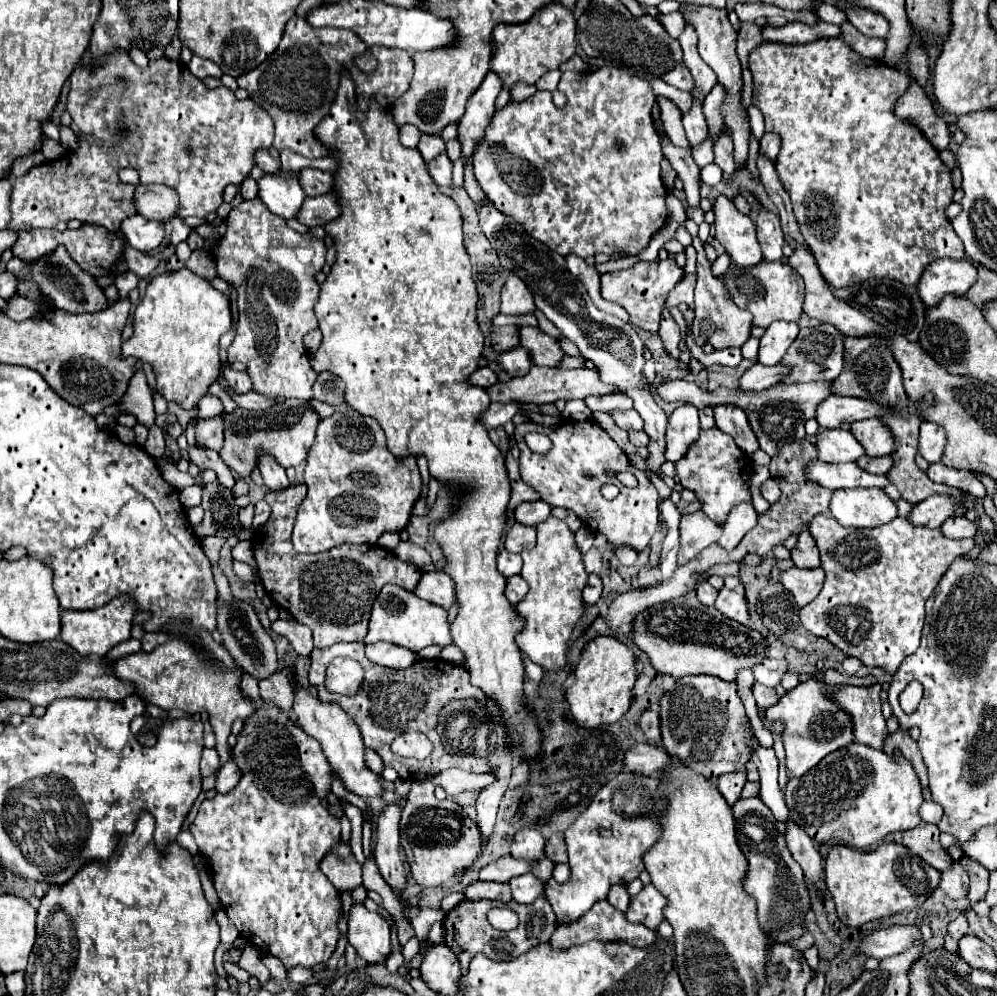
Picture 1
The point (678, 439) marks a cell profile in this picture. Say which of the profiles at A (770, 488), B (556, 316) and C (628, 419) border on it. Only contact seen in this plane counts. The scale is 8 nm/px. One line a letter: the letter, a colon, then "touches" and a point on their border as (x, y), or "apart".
A: apart
B: touches (665, 440)
C: apart

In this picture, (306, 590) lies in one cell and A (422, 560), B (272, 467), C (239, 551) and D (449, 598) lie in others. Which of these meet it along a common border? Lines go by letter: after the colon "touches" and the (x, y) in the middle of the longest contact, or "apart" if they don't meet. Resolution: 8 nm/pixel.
A: touches (405, 561)
B: touches (280, 490)
C: touches (255, 559)
D: touches (418, 581)

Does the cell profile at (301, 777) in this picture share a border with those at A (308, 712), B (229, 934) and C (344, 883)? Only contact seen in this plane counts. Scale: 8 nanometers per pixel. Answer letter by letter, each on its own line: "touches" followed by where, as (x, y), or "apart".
A: touches (314, 738)
B: touches (231, 921)
C: touches (325, 874)

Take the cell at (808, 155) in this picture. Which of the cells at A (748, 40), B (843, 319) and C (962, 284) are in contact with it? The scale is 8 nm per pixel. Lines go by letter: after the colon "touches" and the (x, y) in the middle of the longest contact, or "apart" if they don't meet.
A: touches (750, 51)
B: touches (817, 266)
C: touches (936, 259)

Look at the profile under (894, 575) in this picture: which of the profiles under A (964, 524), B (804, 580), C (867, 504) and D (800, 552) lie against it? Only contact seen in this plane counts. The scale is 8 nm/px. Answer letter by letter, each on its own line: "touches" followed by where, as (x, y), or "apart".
A: touches (956, 539)
B: touches (821, 588)
C: touches (858, 527)
D: touches (816, 544)

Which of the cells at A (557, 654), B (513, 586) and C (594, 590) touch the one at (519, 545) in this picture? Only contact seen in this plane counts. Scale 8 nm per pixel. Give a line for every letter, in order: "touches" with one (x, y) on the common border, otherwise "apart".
A: touches (534, 541)
B: apart
C: apart

